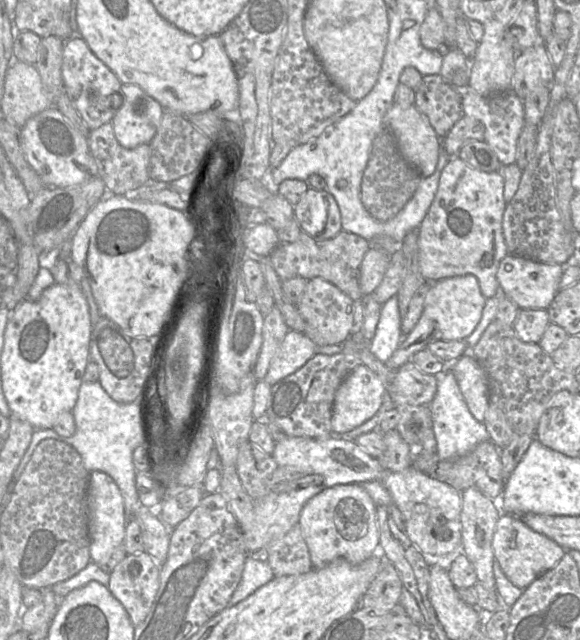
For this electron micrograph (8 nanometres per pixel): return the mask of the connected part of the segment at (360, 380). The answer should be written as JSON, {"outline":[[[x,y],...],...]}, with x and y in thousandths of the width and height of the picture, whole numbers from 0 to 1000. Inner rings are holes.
{"outline":[[[628,569],[614,572],[579,609],[571,650],[574,680],[602,675],[645,650],[664,611],[650,584]]]}

